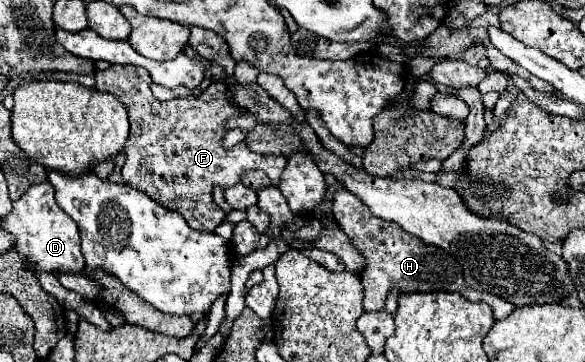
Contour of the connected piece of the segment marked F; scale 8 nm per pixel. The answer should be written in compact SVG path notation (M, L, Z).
M110 65L106 71L96 71L96 89L116 95L130 119L130 139L124 153L126 163L122 167L124 183L140 189L158 205L178 211L192 229L214 231L224 221L224 211L214 205L214 187L232 187L240 183L246 171L262 169L276 185L286 167L284 155L260 155L248 149L246 141L236 143L232 149L224 149L222 141L228 129L224 123L230 117L248 115L246 109L232 105L228 99L232 89L226 81L210 83L202 95L158 101L150 91L150 75L144 67L136 65Z

